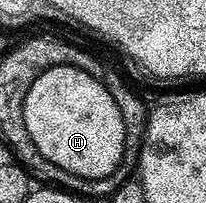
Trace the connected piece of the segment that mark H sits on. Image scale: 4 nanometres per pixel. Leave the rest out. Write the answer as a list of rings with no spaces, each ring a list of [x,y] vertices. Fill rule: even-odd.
[[[62,63],[43,71],[43,75],[39,75],[39,79],[35,79],[35,83],[31,83],[31,91],[27,91],[27,99],[23,103],[23,123],[27,123],[27,135],[31,135],[31,143],[35,143],[35,147],[39,147],[39,155],[43,155],[43,159],[55,163],[55,167],[59,167],[71,175],[79,175],[83,179],[103,179],[107,175],[111,175],[120,167],[121,161],[125,157],[125,124],[121,108],[115,103],[110,86],[106,82],[104,85],[103,82],[101,77],[92,77],[79,67]]]

